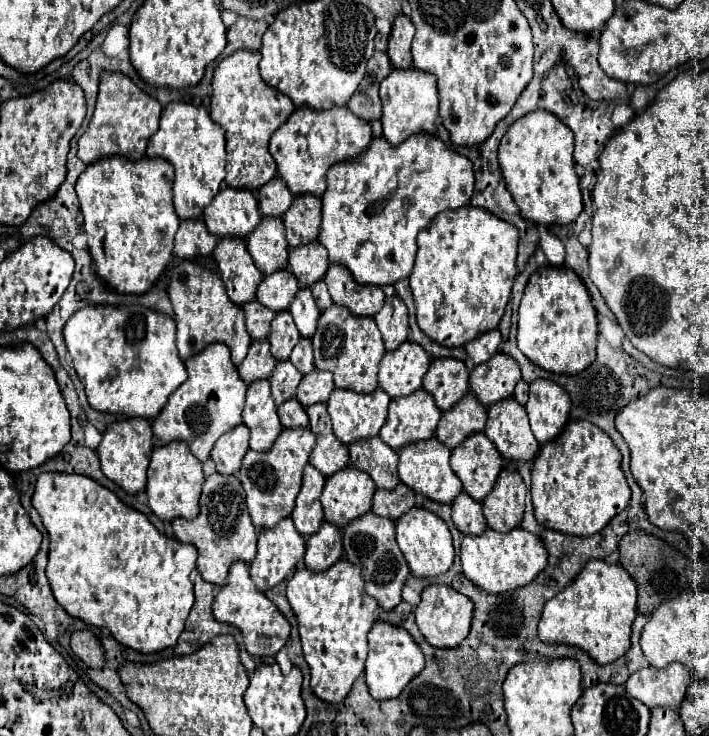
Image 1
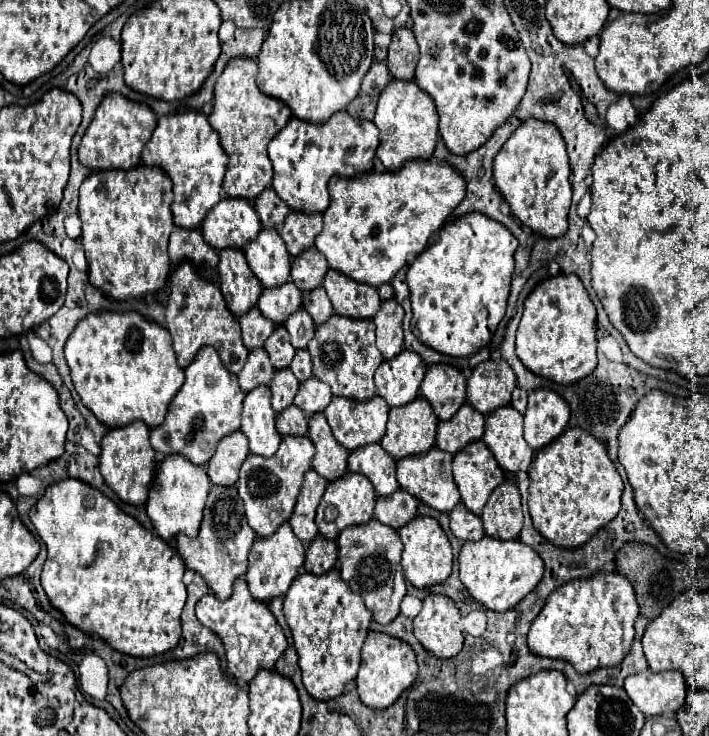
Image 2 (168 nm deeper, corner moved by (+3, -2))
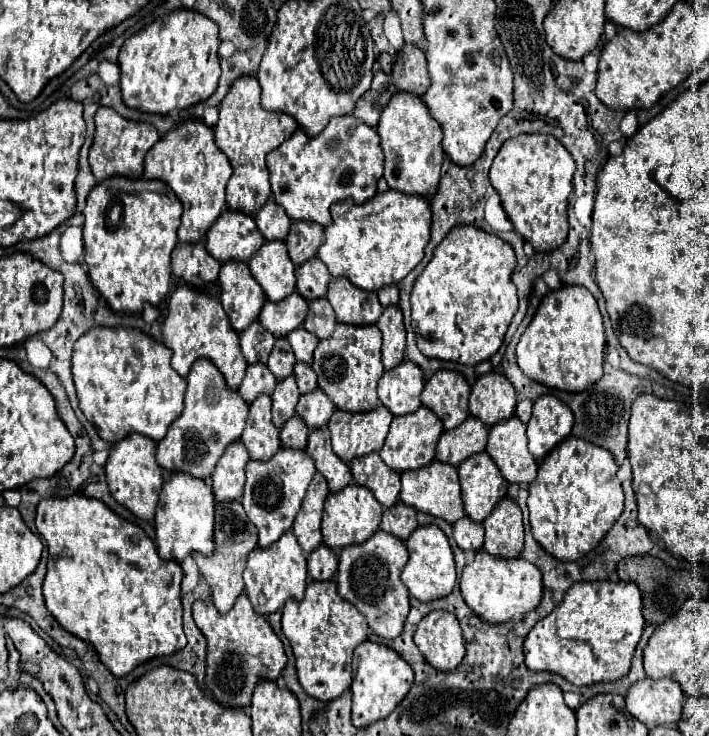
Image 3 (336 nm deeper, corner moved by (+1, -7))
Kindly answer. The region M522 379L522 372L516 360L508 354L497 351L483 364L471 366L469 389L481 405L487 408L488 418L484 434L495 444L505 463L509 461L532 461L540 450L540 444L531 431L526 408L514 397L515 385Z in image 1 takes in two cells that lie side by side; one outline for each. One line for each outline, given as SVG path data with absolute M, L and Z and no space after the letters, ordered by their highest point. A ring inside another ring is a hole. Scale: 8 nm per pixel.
M497 351L483 364L471 366L469 389L486 408L506 398L514 397L515 385L522 379L516 360Z
M515 397L506 398L487 407L484 434L495 444L505 463L532 461L540 444L531 431L526 408Z

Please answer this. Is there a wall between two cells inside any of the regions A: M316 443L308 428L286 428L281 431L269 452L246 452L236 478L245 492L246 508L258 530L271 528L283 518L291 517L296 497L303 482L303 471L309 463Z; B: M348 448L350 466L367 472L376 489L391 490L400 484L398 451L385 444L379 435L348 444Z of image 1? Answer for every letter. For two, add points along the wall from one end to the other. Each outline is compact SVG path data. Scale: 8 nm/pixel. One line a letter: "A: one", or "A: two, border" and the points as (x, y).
A: one
B: one

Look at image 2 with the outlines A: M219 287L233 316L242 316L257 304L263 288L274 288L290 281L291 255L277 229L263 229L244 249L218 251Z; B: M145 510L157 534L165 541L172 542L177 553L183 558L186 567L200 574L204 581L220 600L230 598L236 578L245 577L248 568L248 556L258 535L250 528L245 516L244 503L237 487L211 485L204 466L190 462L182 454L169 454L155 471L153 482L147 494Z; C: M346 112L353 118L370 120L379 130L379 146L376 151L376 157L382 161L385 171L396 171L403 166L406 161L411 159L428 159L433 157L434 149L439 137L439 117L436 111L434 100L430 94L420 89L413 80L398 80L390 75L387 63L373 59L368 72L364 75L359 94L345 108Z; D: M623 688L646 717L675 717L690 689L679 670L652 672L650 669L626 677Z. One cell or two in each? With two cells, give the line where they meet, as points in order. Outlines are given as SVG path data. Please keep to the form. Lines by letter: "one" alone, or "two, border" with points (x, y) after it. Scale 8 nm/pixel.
A: two, border (243, 249), (247, 265), (263, 287)
B: two, border (211, 485), (195, 536), (192, 537), (181, 532), (172, 541)
C: two, border (393, 77), (379, 93), (373, 121)
D: one

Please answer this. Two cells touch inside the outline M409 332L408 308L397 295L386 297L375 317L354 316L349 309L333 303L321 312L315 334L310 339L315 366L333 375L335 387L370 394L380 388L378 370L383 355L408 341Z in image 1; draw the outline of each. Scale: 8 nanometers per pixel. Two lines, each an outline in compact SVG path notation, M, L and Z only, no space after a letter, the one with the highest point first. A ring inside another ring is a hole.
M397 295L386 297L374 320L381 331L385 351L396 350L403 342L408 341L410 332L408 308Z
M333 303L321 312L315 334L310 340L315 366L333 375L335 387L360 394L370 394L380 388L379 363L386 351L374 317L354 316L349 309Z

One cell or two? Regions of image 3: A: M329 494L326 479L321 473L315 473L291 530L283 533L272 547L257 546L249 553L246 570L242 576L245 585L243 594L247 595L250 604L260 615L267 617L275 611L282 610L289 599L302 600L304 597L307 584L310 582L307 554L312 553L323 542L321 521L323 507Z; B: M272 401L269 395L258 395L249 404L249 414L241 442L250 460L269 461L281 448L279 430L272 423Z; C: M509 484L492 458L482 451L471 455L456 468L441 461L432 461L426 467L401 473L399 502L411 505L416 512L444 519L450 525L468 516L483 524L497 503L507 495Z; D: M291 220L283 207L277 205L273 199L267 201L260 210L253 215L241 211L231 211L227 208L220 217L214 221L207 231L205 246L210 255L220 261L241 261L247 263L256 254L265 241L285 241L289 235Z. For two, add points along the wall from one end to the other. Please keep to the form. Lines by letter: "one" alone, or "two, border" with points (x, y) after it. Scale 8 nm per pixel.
A: two, border (291, 529), (297, 544), (306, 554)
B: one
C: two, border (457, 467), (460, 495), (466, 515)
D: two, border (252, 215), (256, 228), (265, 240)

